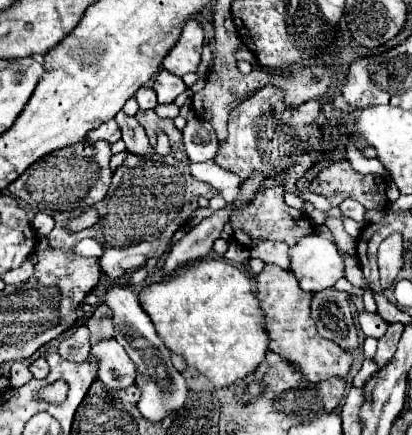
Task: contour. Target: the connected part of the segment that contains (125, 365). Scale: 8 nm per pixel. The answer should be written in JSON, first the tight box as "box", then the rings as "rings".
{"box":[91,338,135,390],"rings":[[[103,338],[91,344],[91,356],[97,360],[97,378],[109,390],[121,390],[135,384],[135,364],[115,338]]]}

